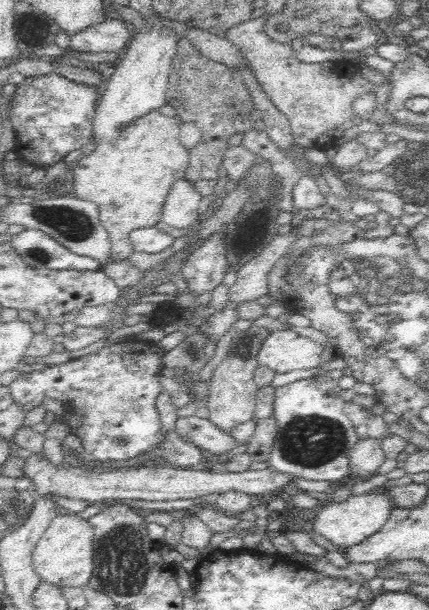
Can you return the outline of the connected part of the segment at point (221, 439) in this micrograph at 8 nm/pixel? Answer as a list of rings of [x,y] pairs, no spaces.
[[[195,415],[179,418],[176,421],[175,435],[213,455],[221,456],[243,445],[235,441],[229,432],[221,430],[212,421]]]

